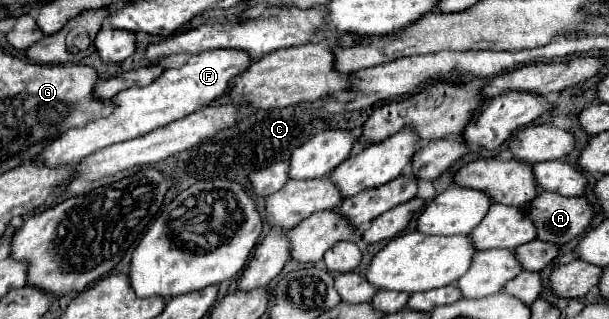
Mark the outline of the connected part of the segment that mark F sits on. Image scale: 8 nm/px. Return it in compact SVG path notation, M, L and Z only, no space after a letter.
M213 49L199 55L193 55L179 69L165 69L161 77L145 87L131 87L121 91L113 101L117 103L115 111L109 117L101 117L89 121L81 129L69 129L59 139L55 139L47 149L39 155L39 159L47 161L47 165L57 165L59 161L81 161L89 153L95 153L103 147L129 141L141 137L153 129L169 125L177 119L183 119L207 105L211 105L217 97L225 95L233 77L245 73L251 65L251 55L243 49Z

